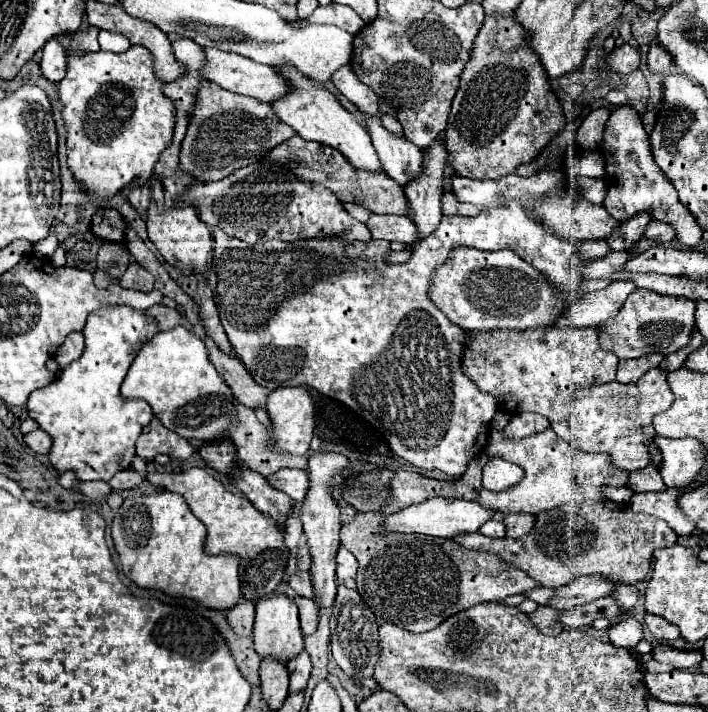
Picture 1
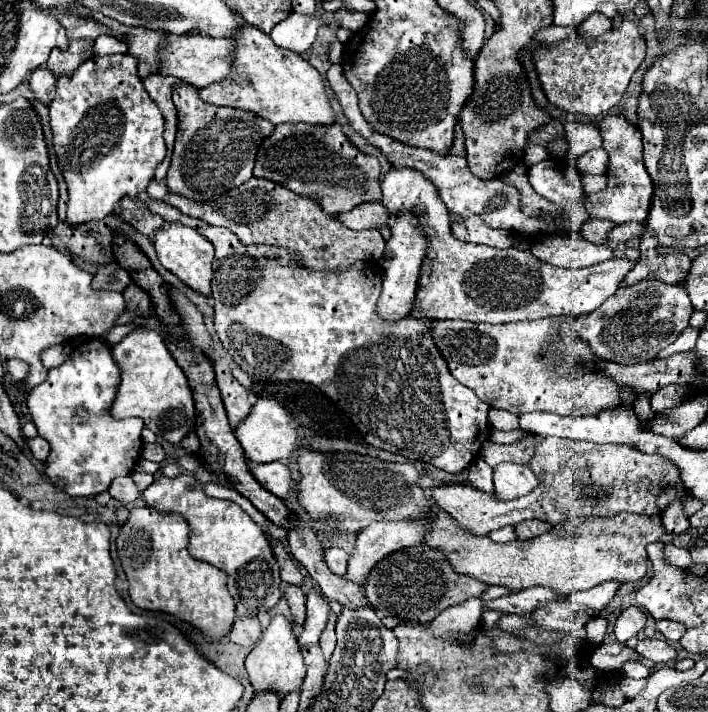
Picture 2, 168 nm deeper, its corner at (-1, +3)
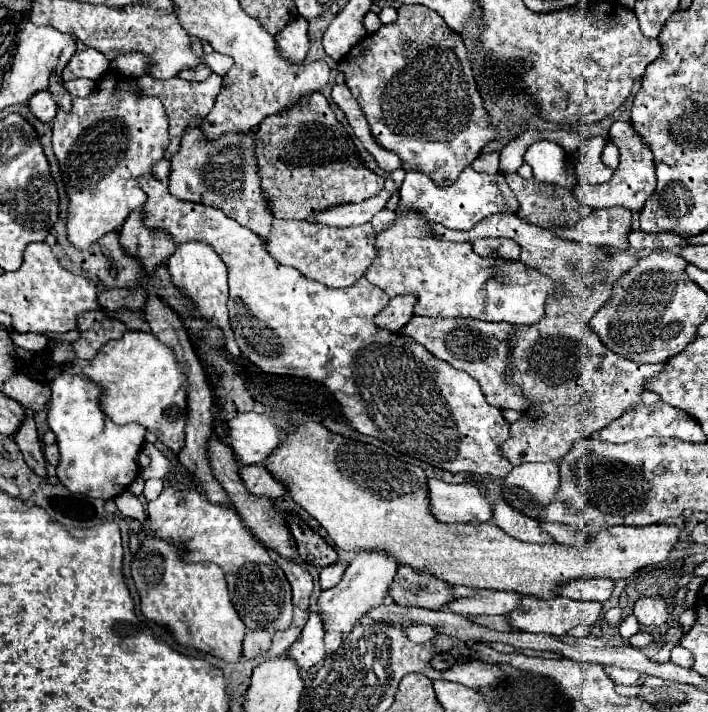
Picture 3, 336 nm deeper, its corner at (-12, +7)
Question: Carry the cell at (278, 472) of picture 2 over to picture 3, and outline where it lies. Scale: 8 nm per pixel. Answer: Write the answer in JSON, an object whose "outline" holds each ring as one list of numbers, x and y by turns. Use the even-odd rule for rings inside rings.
{"outline":[[252,464,252,466,240,466,240,478,248,492,252,496,266,496,268,500,276,500,282,494,286,494,286,488,280,486,278,480,272,478,272,474,266,470,262,464]]}

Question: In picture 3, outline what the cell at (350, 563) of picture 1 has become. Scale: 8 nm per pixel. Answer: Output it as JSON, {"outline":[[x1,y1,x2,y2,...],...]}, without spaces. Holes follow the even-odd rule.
{"outline":[[336,562,336,564,332,564,332,568,322,568,320,570,320,588,322,590,334,588,340,582,340,576,344,574,344,568,346,568,344,562]]}

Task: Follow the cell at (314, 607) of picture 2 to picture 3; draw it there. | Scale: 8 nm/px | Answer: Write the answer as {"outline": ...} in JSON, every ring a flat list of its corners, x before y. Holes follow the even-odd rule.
{"outline":[[310,614,300,638,288,648,286,654,302,672,324,660,324,626,320,624,320,614]]}

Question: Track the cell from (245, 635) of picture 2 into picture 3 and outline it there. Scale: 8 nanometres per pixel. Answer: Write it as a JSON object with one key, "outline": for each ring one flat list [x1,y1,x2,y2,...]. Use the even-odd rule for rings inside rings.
{"outline":[[260,630,260,632,246,632,244,638,244,658,258,658,270,650,270,632]]}

